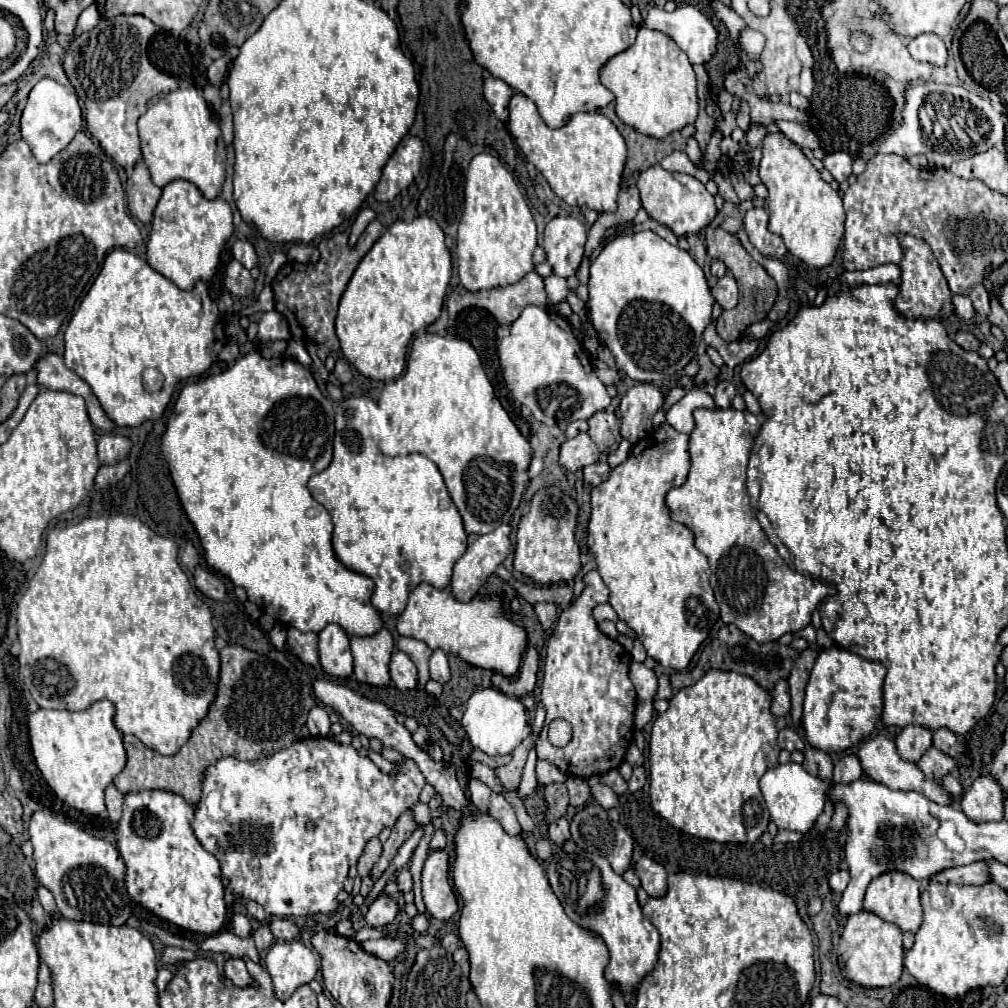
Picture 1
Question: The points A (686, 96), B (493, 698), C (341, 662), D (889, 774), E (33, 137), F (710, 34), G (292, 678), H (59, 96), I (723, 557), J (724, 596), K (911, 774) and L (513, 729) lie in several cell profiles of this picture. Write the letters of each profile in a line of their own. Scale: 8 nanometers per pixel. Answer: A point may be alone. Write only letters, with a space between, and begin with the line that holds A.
A
B L
C
D K
E H
F
G
I J

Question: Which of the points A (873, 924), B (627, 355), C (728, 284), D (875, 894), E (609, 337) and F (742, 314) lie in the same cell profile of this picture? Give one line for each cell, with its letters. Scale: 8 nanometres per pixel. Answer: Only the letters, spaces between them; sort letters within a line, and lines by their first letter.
A
B E
C
D
F

